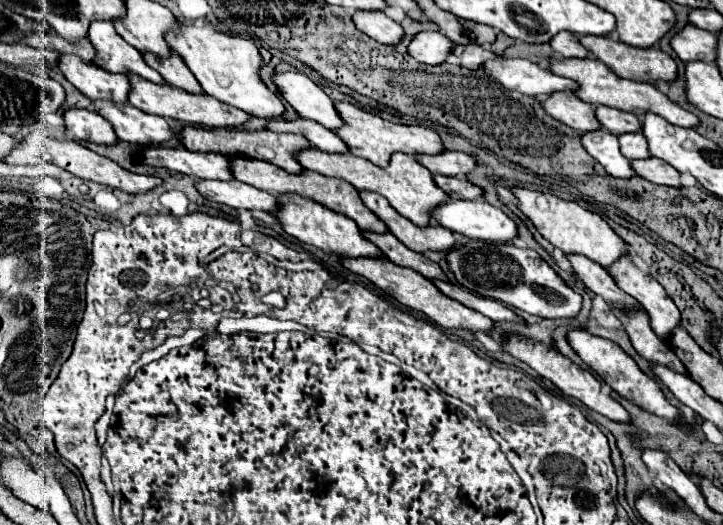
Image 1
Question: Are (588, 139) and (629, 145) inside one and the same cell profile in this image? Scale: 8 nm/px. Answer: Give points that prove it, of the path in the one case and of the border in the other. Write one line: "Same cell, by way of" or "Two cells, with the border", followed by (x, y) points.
Two cells, with the border (618, 137), (620, 152), (628, 160), (630, 160)

